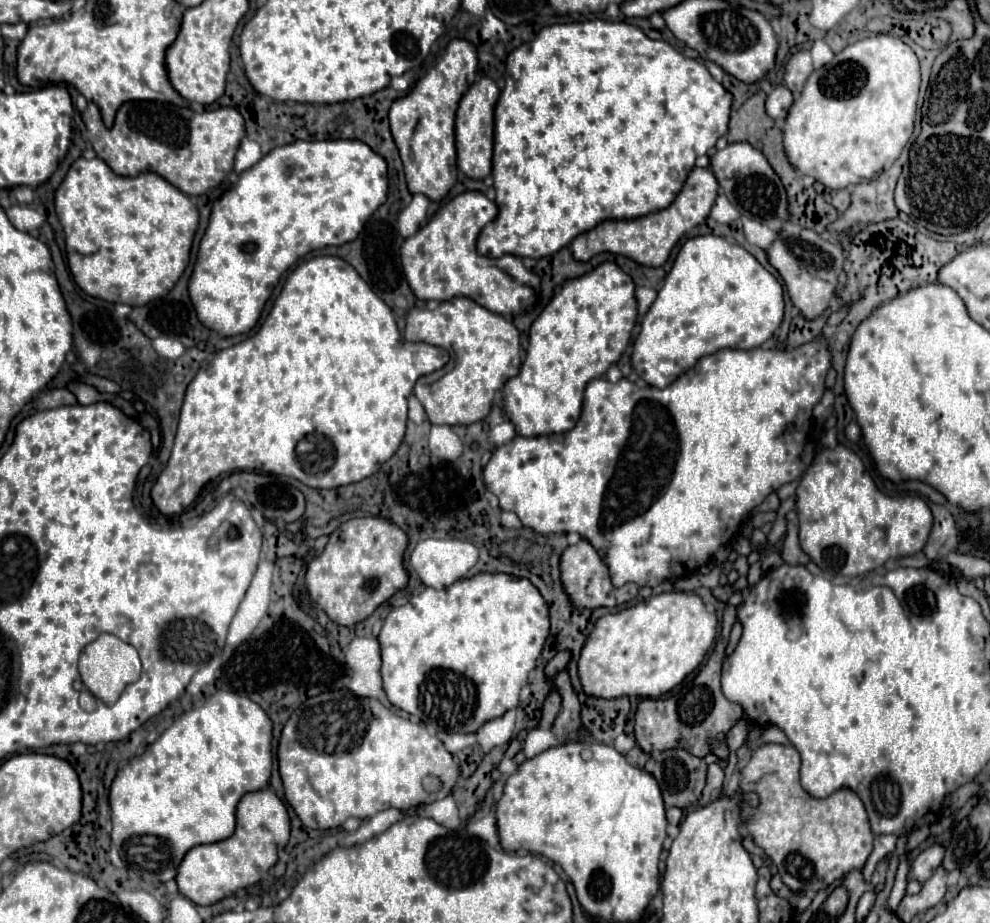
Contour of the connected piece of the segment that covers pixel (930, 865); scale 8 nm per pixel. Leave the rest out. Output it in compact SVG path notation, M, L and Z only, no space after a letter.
M931 846L927 850L923 850L911 864L909 864L909 874L907 880L917 880L921 884L925 884L931 874L939 868L943 860L943 846Z

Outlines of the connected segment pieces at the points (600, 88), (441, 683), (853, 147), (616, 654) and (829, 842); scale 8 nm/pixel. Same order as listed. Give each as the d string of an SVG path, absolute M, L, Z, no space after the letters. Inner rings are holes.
M589 20L589 22L571 22L571 24L553 24L543 28L537 38L529 44L515 48L507 56L507 72L505 72L505 88L495 106L495 148L493 148L493 186L497 192L497 208L499 214L493 222L489 222L479 238L477 252L489 258L499 258L501 254L513 254L521 258L543 258L561 248L565 248L577 234L583 234L595 228L605 218L639 218L657 210L663 210L673 202L679 190L685 184L685 178L695 166L695 158L707 154L715 148L719 136L727 134L731 112L731 94L715 82L707 68L677 52L663 40L647 38L637 26L625 22L605 22L605 20Z
M479 572L441 590L425 588L421 594L413 594L407 604L391 608L383 622L377 638L383 658L383 690L393 706L415 714L431 730L469 734L487 720L517 708L519 692L527 684L547 636L549 606L527 578Z
M877 34L849 44L839 54L835 54L829 64L815 70L807 78L801 96L789 108L783 126L783 148L789 164L795 170L799 168L801 174L813 176L831 190L869 182L883 170L891 168L909 142L915 126L919 84L919 60L915 52L899 38Z
M663 592L641 604L605 614L597 620L593 632L587 636L579 656L579 680L587 696L597 698L619 698L619 696L641 696L659 698L671 688L683 682L713 649L717 632L715 614L707 612L701 598L689 592Z
M791 744L757 746L741 770L739 792L755 792L759 804L745 806L739 816L743 828L775 862L781 880L793 892L819 892L853 868L863 868L873 850L873 832L865 806L853 790L839 788L827 798L813 798L799 784L799 766L799 754Z

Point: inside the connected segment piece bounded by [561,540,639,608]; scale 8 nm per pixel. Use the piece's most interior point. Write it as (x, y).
(585, 578)

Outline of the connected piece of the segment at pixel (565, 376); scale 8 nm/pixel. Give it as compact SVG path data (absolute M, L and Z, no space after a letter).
M603 262L595 270L583 274L581 278L565 280L561 290L549 300L543 312L535 318L529 330L527 356L519 374L505 382L503 386L503 408L513 422L517 434L539 436L539 434L559 434L567 432L577 424L581 414L583 390L589 380L599 378L615 364L631 336L637 320L637 300L635 284L629 274L625 274L615 262Z

